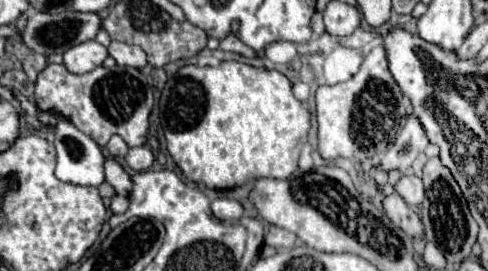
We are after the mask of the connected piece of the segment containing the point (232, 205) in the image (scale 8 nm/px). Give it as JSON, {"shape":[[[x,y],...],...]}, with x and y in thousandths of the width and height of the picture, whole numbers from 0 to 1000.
{"shape":[[[445,727],[441,742],[432,742],[432,779],[453,815],[482,815],[498,793],[494,749],[482,734],[465,734],[465,727]]]}

